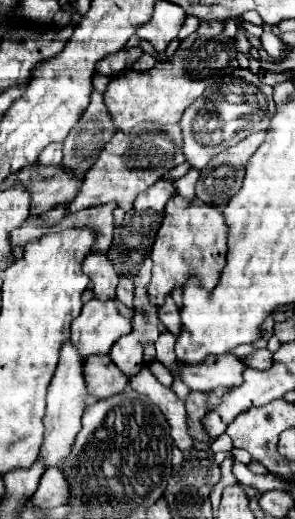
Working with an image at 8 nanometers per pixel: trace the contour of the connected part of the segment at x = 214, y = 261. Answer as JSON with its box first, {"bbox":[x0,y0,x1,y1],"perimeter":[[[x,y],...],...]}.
{"bbox":[146,195,228,307],"perimeter":[[[174,195],[166,205],[166,215],[150,253],[154,263],[152,279],[146,287],[150,303],[162,307],[164,299],[176,287],[184,287],[188,277],[198,277],[202,287],[214,289],[226,265],[226,231],[228,227],[224,223],[224,215],[216,207],[206,205],[200,199],[188,203],[182,195]]]}

